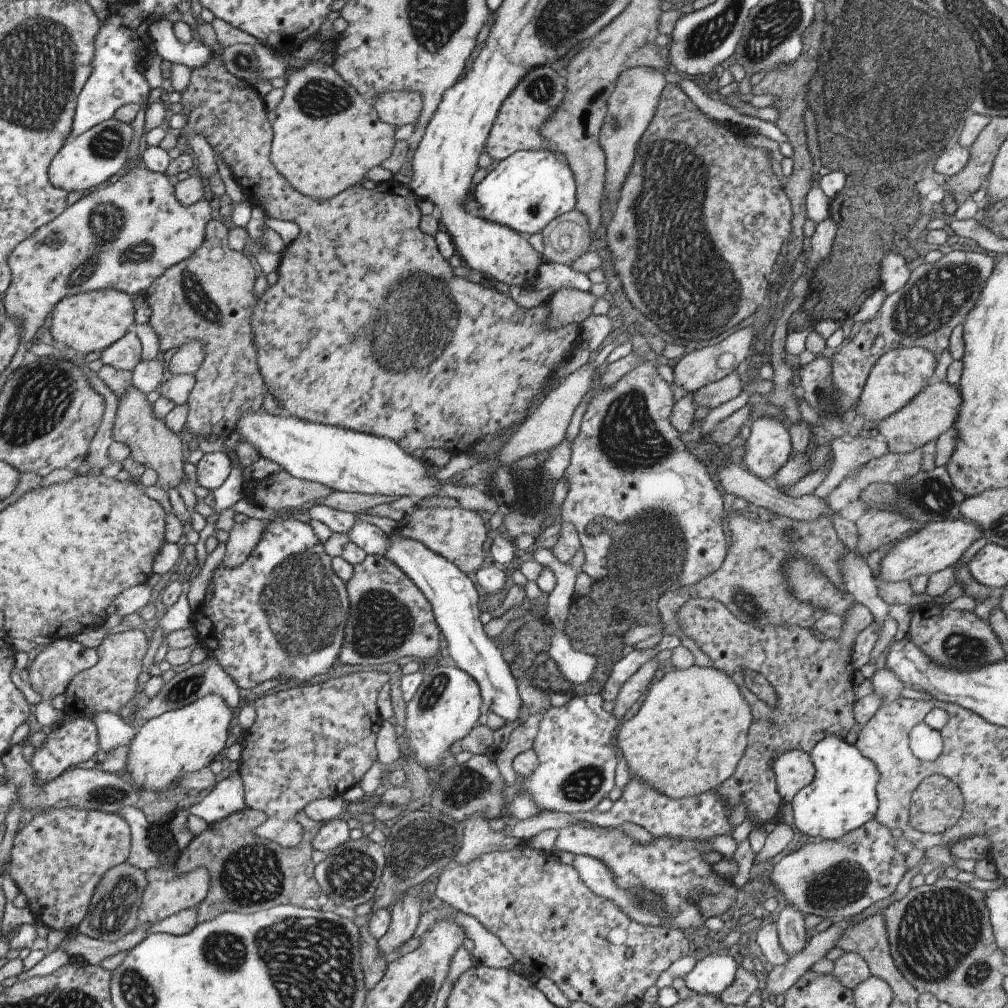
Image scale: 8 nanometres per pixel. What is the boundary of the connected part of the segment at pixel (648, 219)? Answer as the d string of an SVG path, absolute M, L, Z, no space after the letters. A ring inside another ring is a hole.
M667 83L667 85L664 87L664 90L660 93L659 101L656 105L655 113L653 114L653 119L651 120L650 124L648 125L648 128L645 130L645 134L642 138L642 140L638 143L635 157L633 158L633 163L631 164L630 170L628 171L628 174L626 175L626 178L624 179L624 182L622 183L622 186L619 190L620 196L617 198L617 203L615 209L615 213L613 214L613 217L611 219L610 224L607 227L607 243L610 248L610 252L612 253L612 256L614 257L614 263L616 272L618 274L618 277L622 281L623 284L623 290L628 295L628 298L630 302L633 304L634 308L636 310L639 310L644 314L644 316L648 316L650 320L657 323L657 325L664 330L664 332L667 332L668 334L672 335L674 339L676 340L710 340L710 338L714 338L716 336L720 336L722 332L726 332L726 330L730 330L730 328L734 328L736 324L740 324L742 320L746 320L748 316L752 316L756 312L756 309L760 306L768 306L768 298L769 298L769 292L770 292L770 284L768 283L768 275L774 270L774 262L776 262L776 259L779 258L779 255L781 254L781 251L783 250L782 243L784 240L786 240L787 236L790 236L790 233L792 231L790 226L790 220L792 218L792 207L791 202L789 201L789 198L786 196L785 190L783 189L783 182L776 176L776 174L771 170L770 166L770 159L772 157L762 149L758 148L748 148L746 147L740 136L738 136L738 128L728 128L727 126L722 125L720 123L718 126L716 124L709 122L708 119L706 119L706 115L702 113L702 111L699 111L698 107L692 103L692 98L688 97L688 94L685 94L682 92L682 90L677 87L674 83ZM626 182L642 182L642 192L638 192L636 194L636 202L634 204L630 204L630 202L626 202Z

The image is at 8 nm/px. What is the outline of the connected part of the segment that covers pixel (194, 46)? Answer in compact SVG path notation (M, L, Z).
M167 19L154 21L148 27L148 33L156 46L157 54L171 63L184 64L193 69L204 66L212 54L208 46L194 38L190 42L180 42L174 36L173 23Z

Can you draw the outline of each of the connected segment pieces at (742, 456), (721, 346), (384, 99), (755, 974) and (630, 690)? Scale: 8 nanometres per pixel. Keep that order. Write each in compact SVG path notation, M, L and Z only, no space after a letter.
M783 417L761 418L751 425L751 433L736 455L754 476L767 482L789 461L793 448L791 434L782 424Z
M754 327L738 330L716 345L697 349L687 355L684 354L681 358L672 363L674 372L672 383L675 386L684 388L684 390L689 393L697 391L699 388L702 388L711 382L720 380L726 375L742 369L744 361L749 355L748 348L754 340L753 330Z
M388 91L371 102L384 123L396 128L413 124L423 109L423 96L418 91Z
M742 966L738 967L732 984L725 988L718 996L727 1005L736 1007L744 1005L751 994L758 993L761 989L761 977L758 971L748 971Z
M656 658L644 663L618 691L615 698L615 709L611 712L618 720L636 704L636 700L648 690L652 684L654 673L658 669Z

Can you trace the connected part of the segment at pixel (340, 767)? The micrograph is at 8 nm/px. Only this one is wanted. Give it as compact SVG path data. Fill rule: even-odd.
M362 671L328 680L320 684L292 686L275 694L252 700L256 720L245 732L239 775L244 785L246 807L266 813L267 819L253 833L283 847L296 846L303 838L303 828L296 820L297 812L313 800L342 795L359 782L377 759L376 734L382 717L377 698L380 689L389 682L389 673Z

